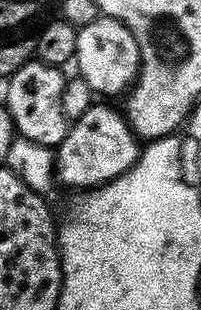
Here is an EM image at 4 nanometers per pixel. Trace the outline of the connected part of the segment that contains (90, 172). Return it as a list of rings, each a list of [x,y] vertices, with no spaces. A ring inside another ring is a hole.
[[[96,101],[82,117],[78,117],[69,126],[66,137],[60,142],[60,146],[54,151],[54,175],[64,187],[76,187],[72,189],[91,189],[93,187],[102,187],[111,179],[116,179],[119,175],[125,175],[130,168],[140,159],[142,150],[141,140],[132,131],[131,125],[128,124],[127,118],[120,115],[112,107],[107,107],[107,102]]]

